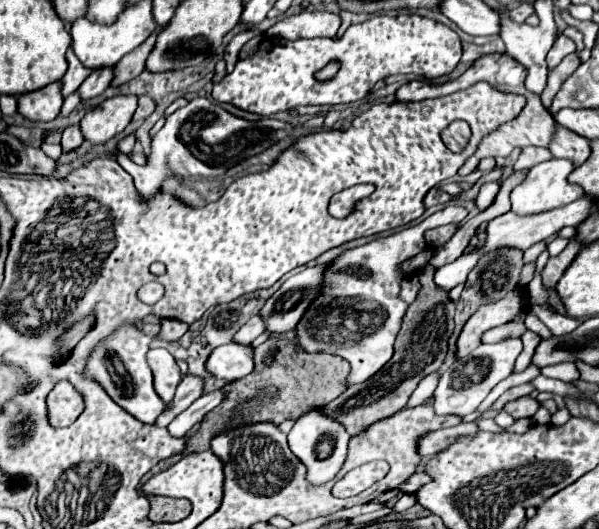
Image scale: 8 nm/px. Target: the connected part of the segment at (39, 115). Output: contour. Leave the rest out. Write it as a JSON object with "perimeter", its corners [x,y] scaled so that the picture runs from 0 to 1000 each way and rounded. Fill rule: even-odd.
{"perimeter":[[[90,155],[67,170],[33,178],[30,181],[30,212],[53,231],[83,231],[97,219],[104,189],[107,185],[100,178],[100,159]]]}

